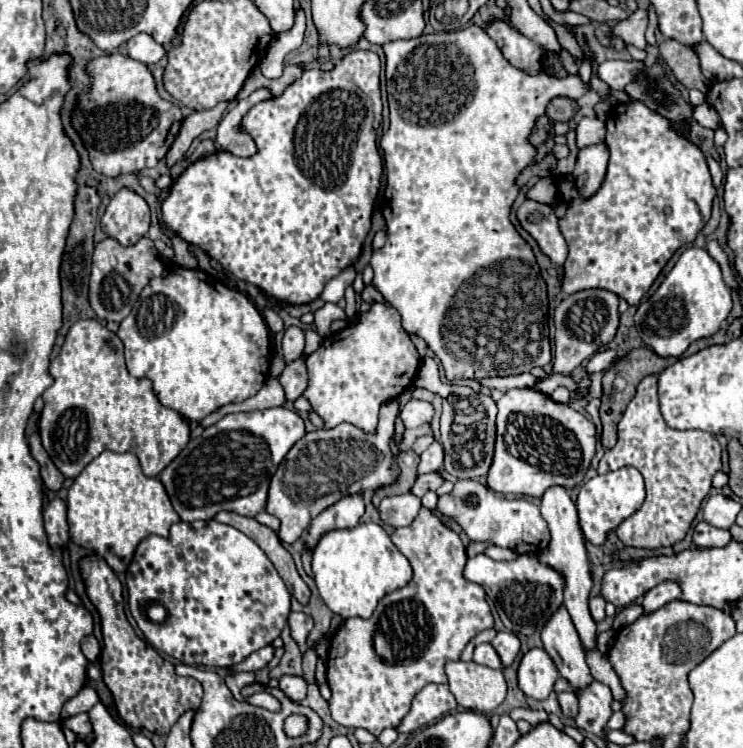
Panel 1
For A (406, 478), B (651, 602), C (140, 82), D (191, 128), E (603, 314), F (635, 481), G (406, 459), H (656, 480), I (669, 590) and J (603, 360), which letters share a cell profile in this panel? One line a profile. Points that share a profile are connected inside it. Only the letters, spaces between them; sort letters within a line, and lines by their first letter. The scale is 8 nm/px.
A G
B I
C
D
E
F
H
J

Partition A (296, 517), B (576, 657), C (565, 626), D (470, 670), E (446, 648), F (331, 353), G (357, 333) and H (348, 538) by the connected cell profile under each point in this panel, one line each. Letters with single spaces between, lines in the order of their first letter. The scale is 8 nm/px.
A
B C
D
E
F G
H

